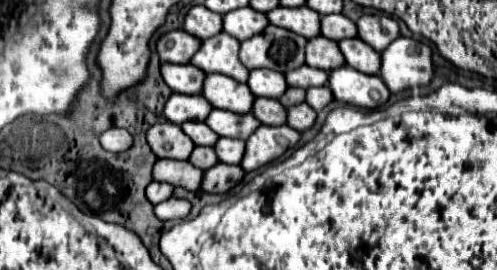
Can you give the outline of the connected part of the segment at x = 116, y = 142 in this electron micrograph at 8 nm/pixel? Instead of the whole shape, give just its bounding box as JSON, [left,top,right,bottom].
[99,127,133,152]

